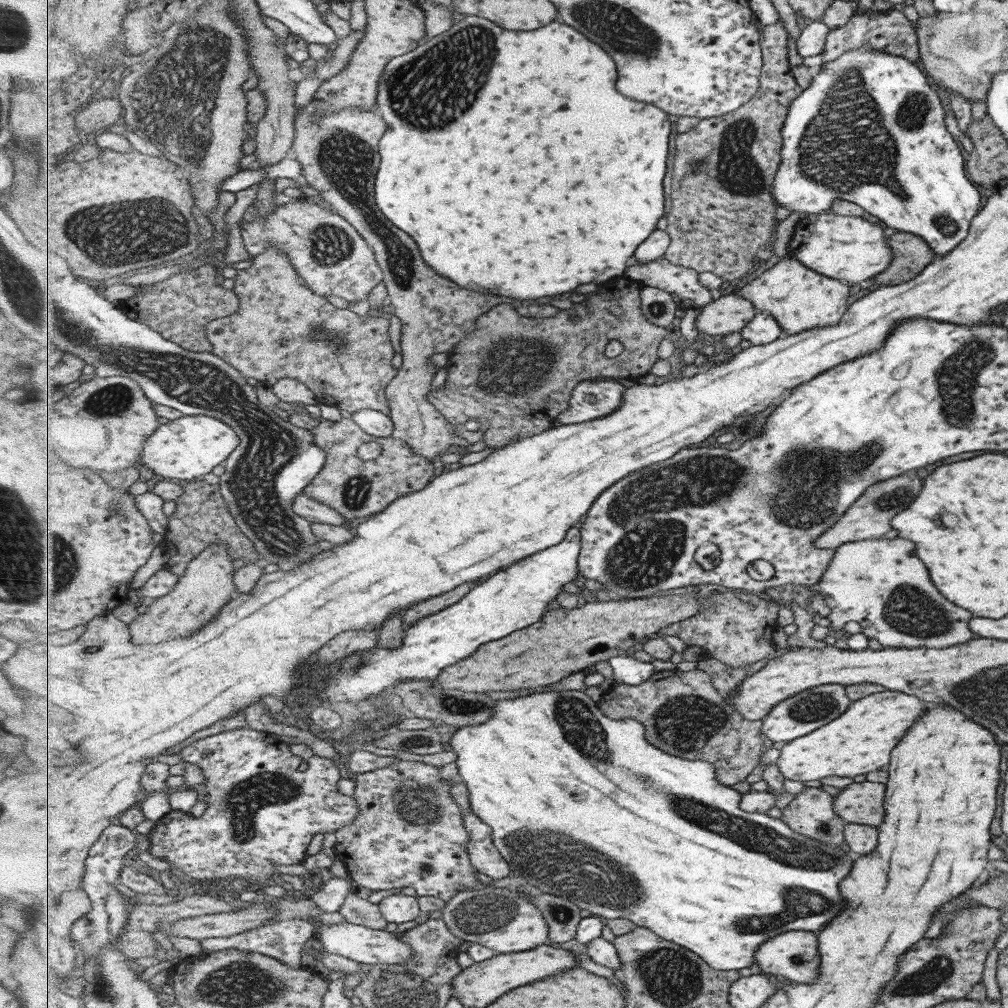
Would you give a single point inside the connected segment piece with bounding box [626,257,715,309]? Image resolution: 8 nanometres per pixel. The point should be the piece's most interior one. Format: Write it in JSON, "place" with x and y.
{"place":[683,283]}

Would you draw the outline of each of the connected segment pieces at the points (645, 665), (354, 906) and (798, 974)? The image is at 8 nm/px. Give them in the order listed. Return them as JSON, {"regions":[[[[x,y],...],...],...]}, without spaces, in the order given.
{"regions":[[[[629,655],[613,656],[609,664],[613,668],[613,679],[617,684],[640,685],[657,673],[651,662],[642,662]]],[[[354,891],[347,894],[340,913],[351,924],[359,924],[375,930],[387,928],[388,920],[382,915],[379,904],[359,898]]],[[[791,930],[779,934],[765,944],[761,944],[755,959],[757,966],[770,977],[779,974],[790,981],[810,985],[819,976],[819,948],[817,948],[816,933]]]]}

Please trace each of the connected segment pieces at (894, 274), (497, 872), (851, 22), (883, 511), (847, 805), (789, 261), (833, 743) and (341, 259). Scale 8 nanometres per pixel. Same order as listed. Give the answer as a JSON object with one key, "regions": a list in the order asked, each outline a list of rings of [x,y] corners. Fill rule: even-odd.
{"regions":[[[[897,231],[888,236],[887,245],[891,249],[891,263],[872,278],[877,286],[902,284],[921,273],[921,269],[936,258],[921,237],[909,232]]],[[[450,763],[441,768],[444,780],[452,786],[453,799],[457,800],[462,812],[464,812],[465,827],[471,833],[468,850],[473,865],[493,881],[510,877],[512,869],[493,840],[493,828],[481,821],[472,810],[467,784],[463,782],[463,784],[455,784],[454,786],[451,783],[451,775],[459,774],[458,767],[455,763]]],[[[861,6],[859,13],[854,12],[847,19],[845,25],[829,29],[825,37],[823,50],[820,52],[823,64],[833,63],[845,52],[853,50],[853,48],[859,48],[859,46],[867,46],[871,50],[885,52],[885,54],[891,54],[891,56],[901,56],[901,58],[913,64],[919,59],[913,25],[911,25],[911,21],[907,20],[900,7],[891,8],[889,11],[877,12]]],[[[916,470],[871,484],[864,494],[841,514],[833,526],[829,526],[821,536],[818,536],[814,541],[814,546],[835,549],[843,544],[859,540],[879,539],[885,532],[891,530],[889,520],[913,502],[914,496],[917,496],[917,492],[921,490],[921,484],[923,484],[923,478],[917,476]]],[[[853,782],[833,796],[832,804],[835,812],[845,823],[877,827],[883,823],[885,816],[883,795],[883,784]]],[[[789,254],[781,258],[759,278],[745,285],[738,293],[751,300],[757,310],[771,313],[782,325],[788,336],[800,334],[811,328],[836,324],[847,308],[847,282],[822,276],[806,268],[803,261]]],[[[887,689],[853,701],[851,706],[853,708],[849,708],[849,712],[841,716],[841,720],[833,720],[833,724],[816,728],[782,748],[777,766],[786,780],[802,783],[821,781],[821,778],[829,776],[853,779],[885,766],[891,748],[903,736],[907,724],[913,724],[913,720],[917,720],[917,716],[921,716],[921,712],[925,710],[925,704],[921,700],[902,692],[889,692]]],[[[305,197],[296,200],[281,200],[275,205],[273,215],[259,217],[259,219],[253,218],[250,222],[243,223],[242,237],[249,254],[253,257],[263,254],[271,246],[279,246],[289,256],[298,276],[302,278],[308,288],[321,297],[333,295],[345,299],[349,303],[367,301],[369,292],[377,284],[384,283],[384,272],[378,264],[376,252],[372,245],[365,240],[365,237],[357,231],[357,228],[335,210],[327,210],[321,204],[306,200]]]]}

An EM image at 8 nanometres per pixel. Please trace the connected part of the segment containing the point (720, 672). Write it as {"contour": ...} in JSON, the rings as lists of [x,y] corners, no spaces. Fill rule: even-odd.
{"contour":[[[709,656],[697,661],[697,668],[709,673],[713,678],[715,688],[725,694],[726,697],[729,697],[747,679],[747,672],[753,666],[731,667],[731,665],[723,663],[723,661]]]}

